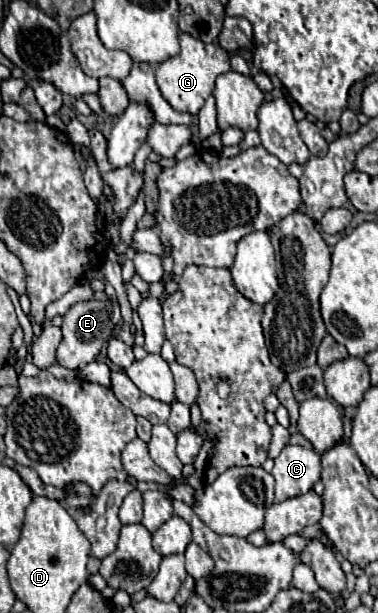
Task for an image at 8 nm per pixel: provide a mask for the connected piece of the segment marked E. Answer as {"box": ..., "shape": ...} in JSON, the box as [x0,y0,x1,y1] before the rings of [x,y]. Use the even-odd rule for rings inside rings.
{"box":[56,301,120,371],"shape":[[[86,301],[86,303],[76,303],[70,307],[70,311],[64,315],[62,323],[62,333],[64,339],[60,347],[56,349],[56,361],[58,365],[80,371],[84,369],[90,361],[96,359],[96,355],[102,351],[102,347],[108,343],[114,325],[120,321],[120,307],[112,301]]]}

